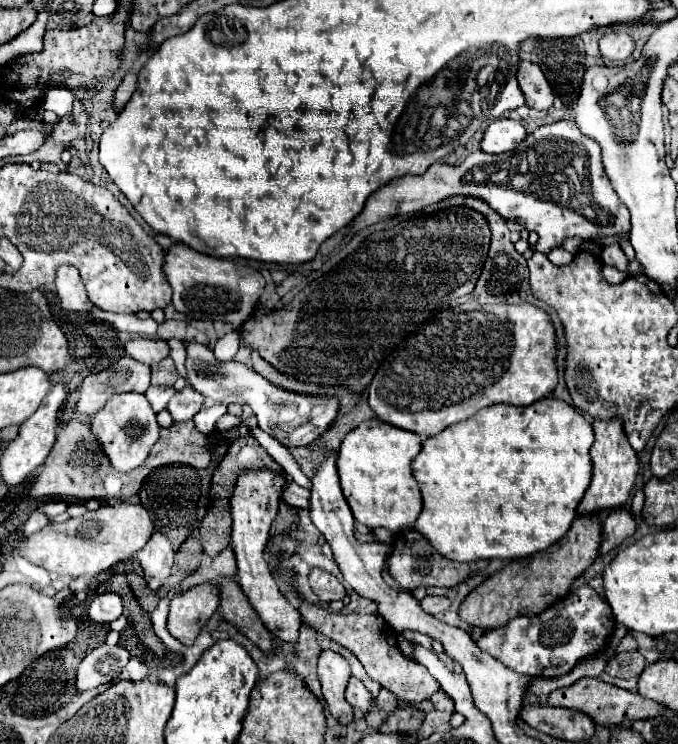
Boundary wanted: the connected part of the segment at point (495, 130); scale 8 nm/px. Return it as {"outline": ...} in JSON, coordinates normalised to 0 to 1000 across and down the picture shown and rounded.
{"outline":[[[742,159],[742,161],[727,161],[712,180],[709,188],[709,202],[718,207],[742,207],[754,204],[771,185],[777,183],[774,172],[768,164]]]}

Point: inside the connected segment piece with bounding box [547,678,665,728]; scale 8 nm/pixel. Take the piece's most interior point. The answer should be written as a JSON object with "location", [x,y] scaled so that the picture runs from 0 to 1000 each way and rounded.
{"location":[897,948]}

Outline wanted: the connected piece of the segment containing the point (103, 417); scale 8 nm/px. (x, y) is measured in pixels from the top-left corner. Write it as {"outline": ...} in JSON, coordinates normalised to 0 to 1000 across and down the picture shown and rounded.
{"outline":[[[184,527],[161,535],[155,546],[134,562],[134,570],[137,583],[143,583],[143,591],[149,591],[149,599],[155,599],[155,610],[161,610],[161,618],[167,621],[167,629],[176,634],[190,634],[208,626],[217,618],[223,599],[235,589],[232,559],[220,538],[202,527]]]}

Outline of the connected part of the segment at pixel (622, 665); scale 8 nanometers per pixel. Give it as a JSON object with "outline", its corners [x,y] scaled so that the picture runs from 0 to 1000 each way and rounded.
{"outline":[[[916,876],[895,890],[892,903],[907,911],[934,911],[942,909],[951,901],[951,895],[954,890],[942,876]]]}

